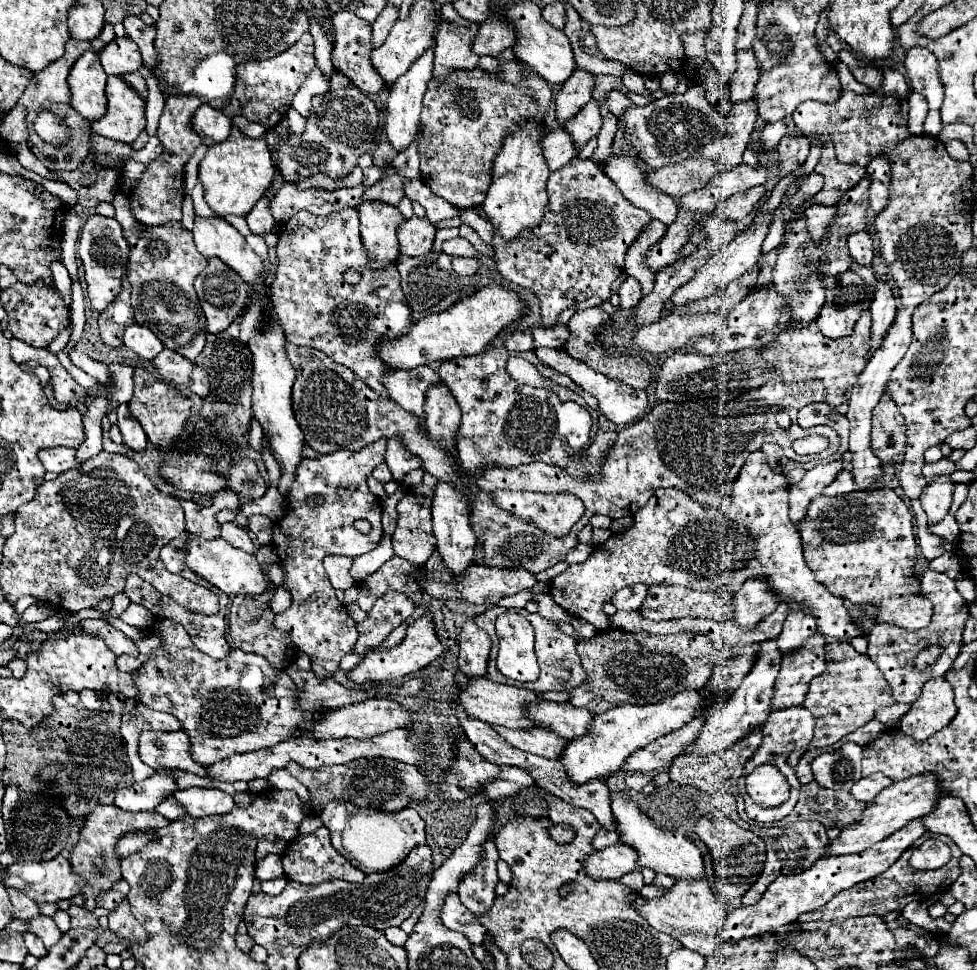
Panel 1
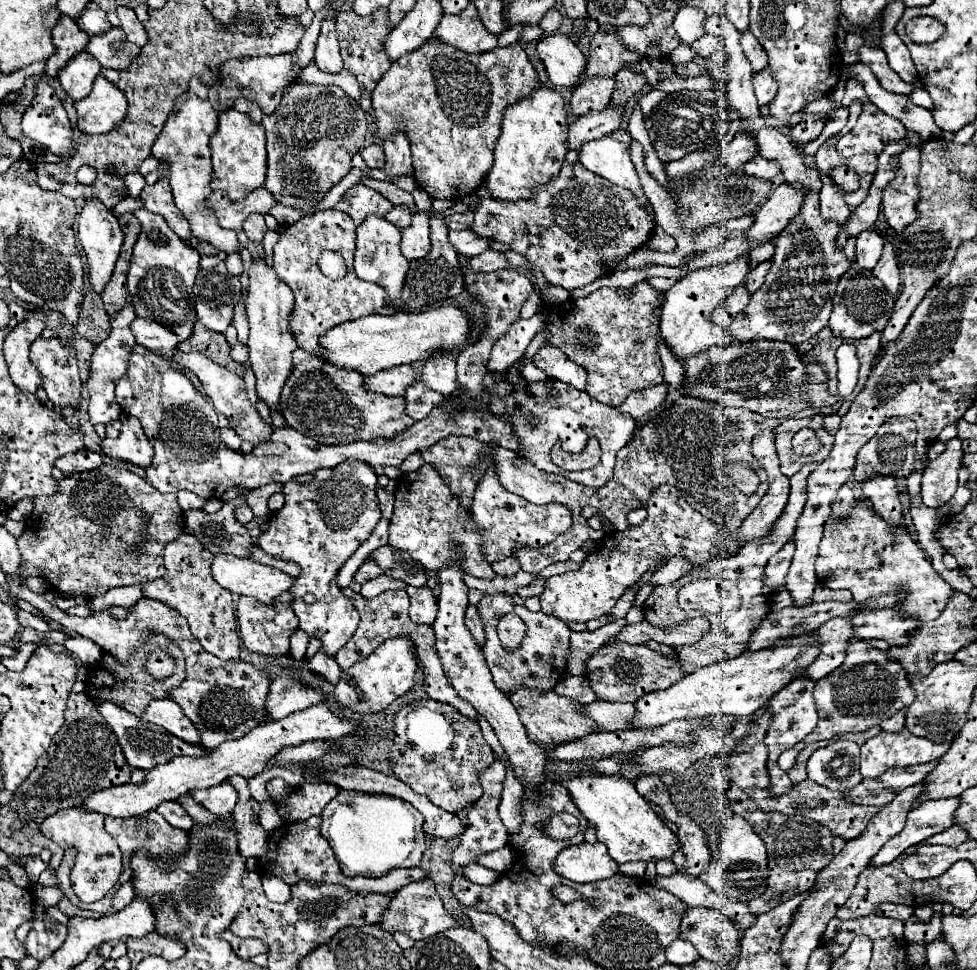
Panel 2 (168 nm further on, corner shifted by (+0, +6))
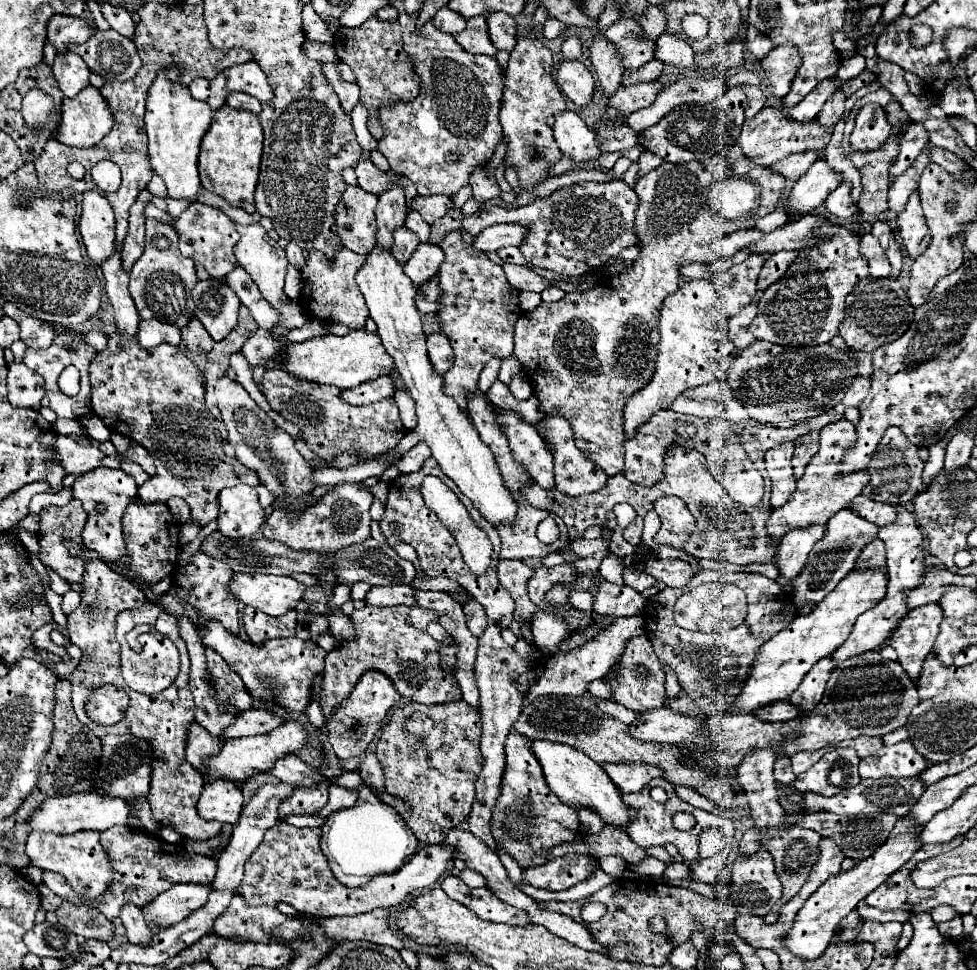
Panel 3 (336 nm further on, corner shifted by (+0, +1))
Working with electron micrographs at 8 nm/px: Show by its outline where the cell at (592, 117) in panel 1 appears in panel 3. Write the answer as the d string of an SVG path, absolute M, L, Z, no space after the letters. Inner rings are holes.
M597 31L589 47L589 53L591 53L591 63L599 75L603 95L611 97L621 87L621 75L625 69L621 69L621 61L617 61L617 49L613 49L613 45L609 45L609 41L601 37L601 33L603 31Z

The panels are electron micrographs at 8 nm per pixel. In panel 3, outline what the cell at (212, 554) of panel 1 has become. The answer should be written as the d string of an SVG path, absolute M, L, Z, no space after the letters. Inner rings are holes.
M235 573L229 583L231 593L249 607L261 609L269 617L281 617L303 599L305 585L293 577Z

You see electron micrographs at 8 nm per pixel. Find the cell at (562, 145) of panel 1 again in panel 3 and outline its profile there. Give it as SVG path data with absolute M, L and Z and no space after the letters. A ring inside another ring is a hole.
M649 81L649 83L637 83L637 85L621 85L617 89L617 93L613 93L613 97L609 99L609 109L607 115L611 119L627 119L633 111L649 107L657 93L663 89L663 85L659 81Z

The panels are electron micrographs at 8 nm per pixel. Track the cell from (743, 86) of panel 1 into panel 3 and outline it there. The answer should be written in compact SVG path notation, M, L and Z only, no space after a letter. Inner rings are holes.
M753 27L747 29L745 45L747 45L747 49L749 49L755 57L759 57L759 59L763 59L763 57L775 47L775 45L769 41L769 37L765 37L763 33L757 33L757 29L753 29Z

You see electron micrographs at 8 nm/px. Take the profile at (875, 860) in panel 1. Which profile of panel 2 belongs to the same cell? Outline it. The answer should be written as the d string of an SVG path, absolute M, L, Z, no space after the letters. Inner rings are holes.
M947 798L947 800L929 800L923 802L919 808L913 808L907 816L905 828L897 836L893 836L885 846L881 846L881 850L869 862L869 868L875 866L879 868L893 862L909 846L919 844L925 838L953 826L953 812L957 810L957 806L959 806L957 798Z

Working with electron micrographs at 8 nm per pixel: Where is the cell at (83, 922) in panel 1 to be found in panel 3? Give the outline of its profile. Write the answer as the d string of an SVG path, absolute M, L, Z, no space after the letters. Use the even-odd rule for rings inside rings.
M43 883L39 885L39 895L41 895L41 907L43 909L47 909L47 911L55 911L63 901L51 891L51 889L47 889Z

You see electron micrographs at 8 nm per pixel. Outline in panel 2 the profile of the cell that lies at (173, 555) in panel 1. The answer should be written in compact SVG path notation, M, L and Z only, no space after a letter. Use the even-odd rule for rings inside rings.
M183 532L177 540L169 542L163 550L163 558L167 562L167 574L165 584L143 584L143 596L159 600L163 604L169 604L171 608L179 610L193 632L197 636L199 644L215 654L221 660L237 660L239 656L239 638L235 632L235 616L233 616L233 594L225 588L221 588L209 570L209 562L213 554L209 554L201 542L189 534Z

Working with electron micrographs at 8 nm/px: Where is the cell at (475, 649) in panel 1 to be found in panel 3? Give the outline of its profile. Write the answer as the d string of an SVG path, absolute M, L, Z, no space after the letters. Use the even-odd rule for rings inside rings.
M467 601L463 605L463 613L465 613L465 619L467 619L467 629L479 637L487 625L487 615L485 615L485 609L477 603L477 601Z

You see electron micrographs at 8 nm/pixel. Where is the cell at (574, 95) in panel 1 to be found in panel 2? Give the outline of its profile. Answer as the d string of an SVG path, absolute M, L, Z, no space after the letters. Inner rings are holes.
M597 32L591 40L589 46L589 60L587 66L581 74L581 80L575 84L583 84L587 78L595 78L595 76L615 76L623 64L631 64L631 62L639 62L641 56L629 52L629 48L625 48L621 44L621 38L617 38L613 32Z

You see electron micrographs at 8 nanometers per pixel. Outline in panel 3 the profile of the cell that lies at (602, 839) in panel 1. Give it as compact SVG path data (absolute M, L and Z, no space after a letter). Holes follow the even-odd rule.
M579 807L577 813L579 813L579 821L581 821L581 831L585 835L599 833L605 827L605 821L601 819L601 815L595 809L591 809L591 807Z

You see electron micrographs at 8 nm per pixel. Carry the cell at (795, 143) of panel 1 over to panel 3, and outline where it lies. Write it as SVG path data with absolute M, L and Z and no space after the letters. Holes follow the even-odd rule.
M835 91L831 95L831 99L825 103L823 111L819 113L819 123L821 125L835 125L841 117L843 117L843 111L845 111L845 99L847 95L843 91Z

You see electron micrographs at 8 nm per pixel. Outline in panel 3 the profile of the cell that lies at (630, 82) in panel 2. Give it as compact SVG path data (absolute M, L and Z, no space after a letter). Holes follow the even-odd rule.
M653 59L633 73L629 73L629 69L627 69L623 73L623 85L633 85L639 81L655 81L661 75L661 71L663 71L663 63L659 59Z

